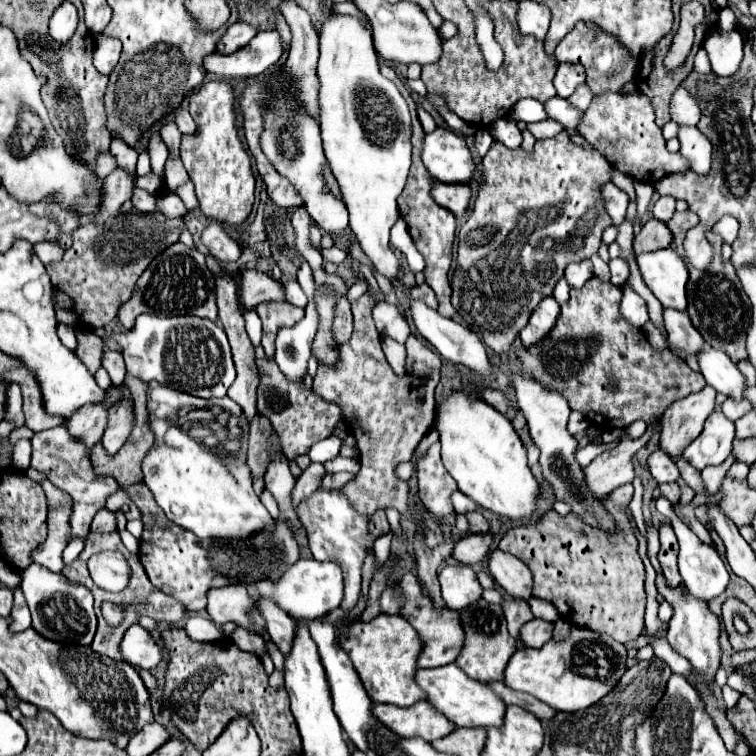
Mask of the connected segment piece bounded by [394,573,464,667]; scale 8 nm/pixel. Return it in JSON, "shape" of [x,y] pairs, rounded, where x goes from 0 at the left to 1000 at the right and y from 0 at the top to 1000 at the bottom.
{"shape":[[[537,758],[521,774],[521,779],[534,792],[529,813],[534,813],[540,819],[540,824],[553,835],[553,843],[558,848],[558,861],[553,866],[553,882],[585,882],[585,880],[598,877],[601,869],[608,864],[608,856],[611,856],[611,848],[614,848],[614,835],[608,829],[608,821],[606,821],[603,811],[595,808],[595,806],[585,806],[582,811],[577,811],[577,806],[571,803],[571,795],[558,784],[553,763],[545,761],[545,758]]]}

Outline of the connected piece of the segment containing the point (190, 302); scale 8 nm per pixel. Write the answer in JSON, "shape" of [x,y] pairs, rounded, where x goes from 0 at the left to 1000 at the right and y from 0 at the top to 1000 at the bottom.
{"shape":[[[235,319],[225,324],[217,335],[204,340],[196,356],[185,364],[172,398],[167,398],[156,409],[156,425],[167,435],[175,435],[185,414],[198,414],[209,419],[259,417],[286,425],[288,409],[286,409],[286,388],[283,388],[283,364],[270,348],[270,335],[265,335],[262,329],[249,329]]]}

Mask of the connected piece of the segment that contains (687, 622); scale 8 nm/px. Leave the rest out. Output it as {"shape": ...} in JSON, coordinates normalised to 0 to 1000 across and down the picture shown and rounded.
{"shape":[[[876,761],[868,763],[868,776],[870,776],[870,784],[889,798],[892,803],[892,816],[886,819],[886,832],[884,832],[884,848],[886,853],[913,874],[915,880],[915,893],[922,896],[923,901],[921,903],[921,913],[926,917],[926,925],[931,927],[931,938],[937,943],[937,948],[942,948],[958,985],[963,993],[971,993],[974,991],[974,983],[976,983],[976,975],[974,975],[974,967],[971,967],[971,959],[963,954],[960,948],[960,940],[955,940],[950,935],[950,927],[944,922],[944,917],[939,914],[939,903],[944,901],[944,893],[947,888],[952,885],[952,869],[955,869],[955,858],[952,858],[952,819],[939,811],[934,795],[926,795],[926,792],[918,792],[915,787],[910,790],[902,790],[902,782],[899,776],[894,779],[886,779],[878,769]]]}

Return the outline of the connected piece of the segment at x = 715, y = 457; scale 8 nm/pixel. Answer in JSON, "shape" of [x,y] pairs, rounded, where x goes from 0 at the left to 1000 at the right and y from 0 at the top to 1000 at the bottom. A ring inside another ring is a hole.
{"shape":[[[944,544],[931,562],[931,570],[905,594],[902,604],[921,620],[952,615],[968,599],[971,560],[955,544]]]}

